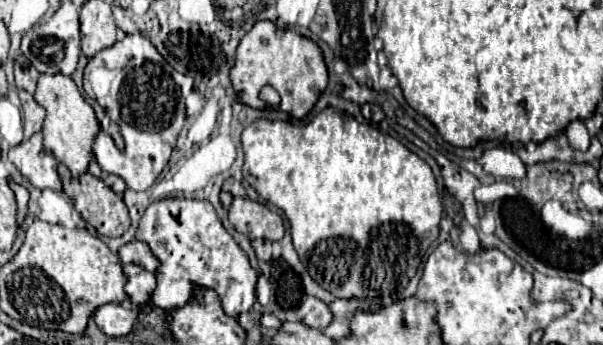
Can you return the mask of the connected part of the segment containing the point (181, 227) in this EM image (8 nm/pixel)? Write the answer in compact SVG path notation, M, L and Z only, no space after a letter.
M166 198L150 204L140 218L136 240L146 242L152 254L162 262L156 274L158 286L152 294L152 302L164 312L172 312L184 306L192 296L192 284L216 290L228 316L248 312L256 302L258 276L252 270L246 254L224 230L208 200Z

